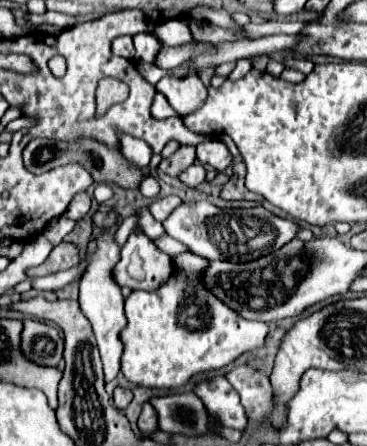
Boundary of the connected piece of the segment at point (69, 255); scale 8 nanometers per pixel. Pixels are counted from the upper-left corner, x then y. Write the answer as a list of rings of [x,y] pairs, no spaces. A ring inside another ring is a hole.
[[[60,242],[58,246],[54,246],[54,250],[46,258],[46,262],[28,270],[28,276],[44,276],[44,274],[68,270],[68,268],[76,266],[78,262],[80,262],[78,246],[72,244],[72,242]]]

